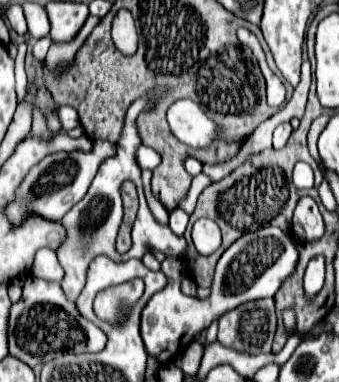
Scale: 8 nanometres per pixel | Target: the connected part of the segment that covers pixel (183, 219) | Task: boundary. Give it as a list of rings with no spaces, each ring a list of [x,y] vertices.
[[[174,208],[170,212],[170,226],[172,226],[174,234],[182,236],[184,230],[186,230],[186,226],[188,226],[188,214],[184,210],[180,210],[180,208]]]

